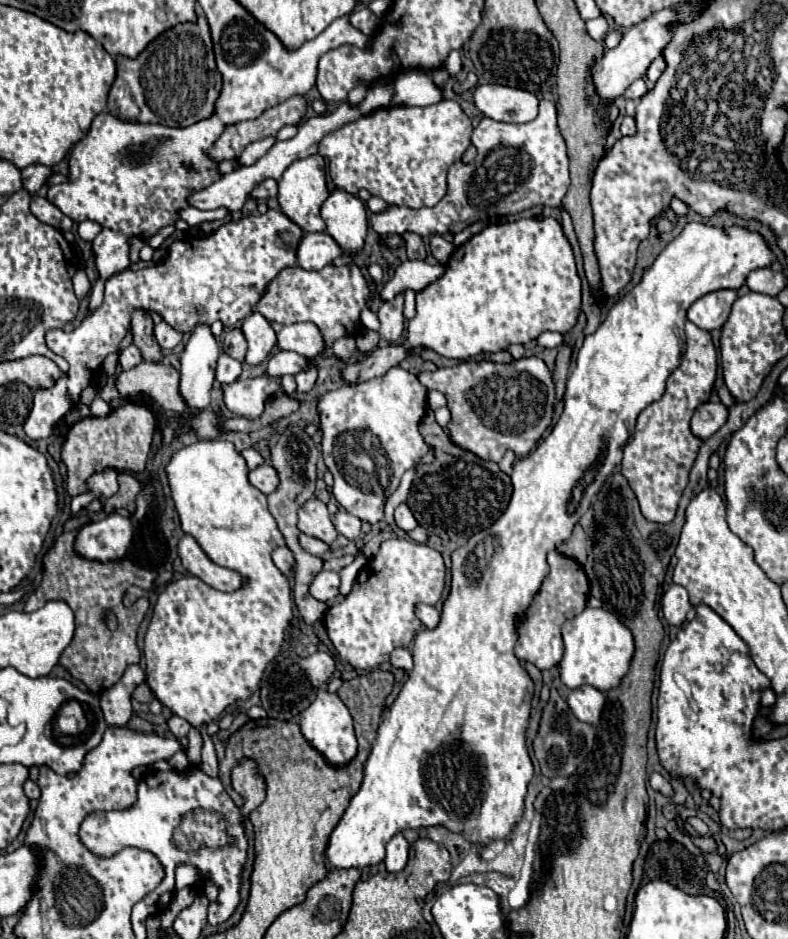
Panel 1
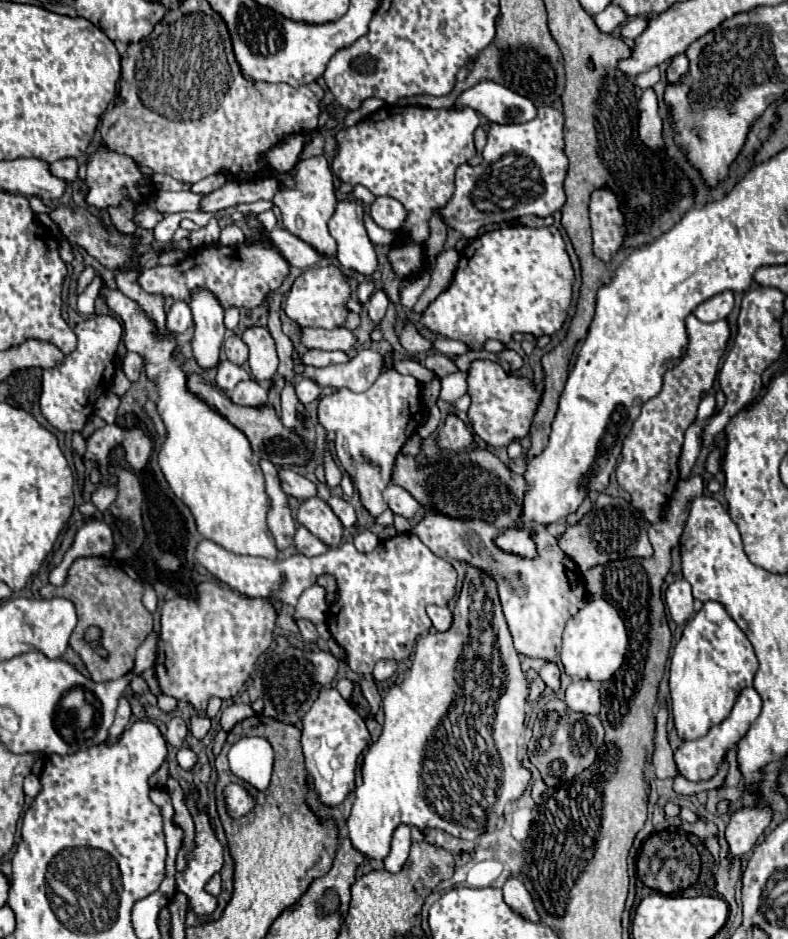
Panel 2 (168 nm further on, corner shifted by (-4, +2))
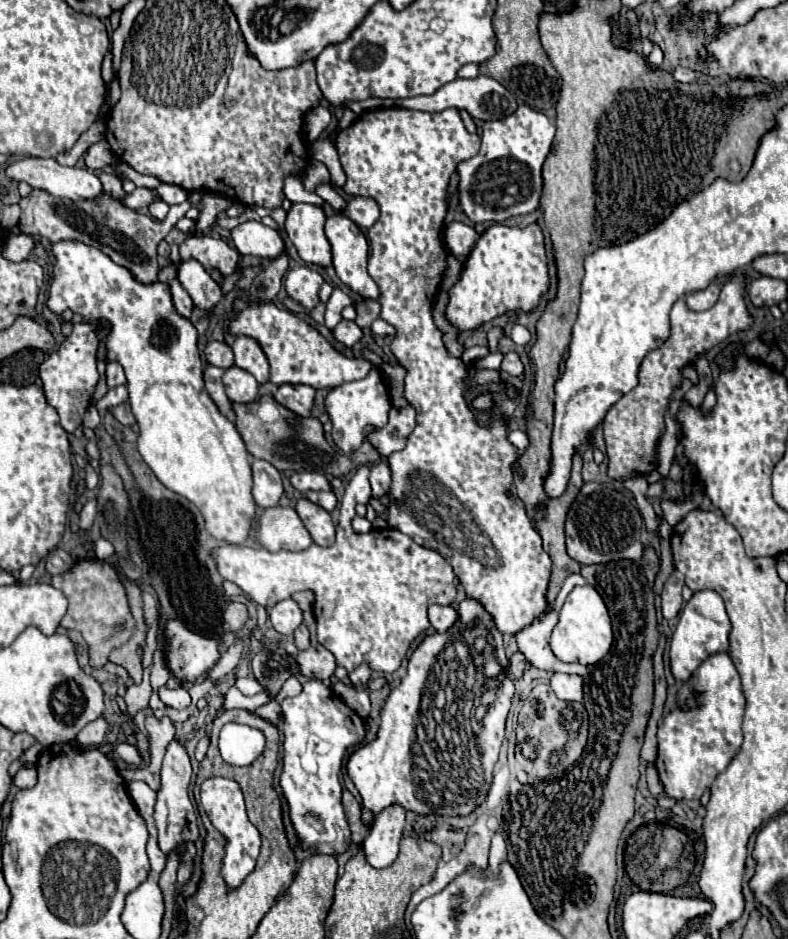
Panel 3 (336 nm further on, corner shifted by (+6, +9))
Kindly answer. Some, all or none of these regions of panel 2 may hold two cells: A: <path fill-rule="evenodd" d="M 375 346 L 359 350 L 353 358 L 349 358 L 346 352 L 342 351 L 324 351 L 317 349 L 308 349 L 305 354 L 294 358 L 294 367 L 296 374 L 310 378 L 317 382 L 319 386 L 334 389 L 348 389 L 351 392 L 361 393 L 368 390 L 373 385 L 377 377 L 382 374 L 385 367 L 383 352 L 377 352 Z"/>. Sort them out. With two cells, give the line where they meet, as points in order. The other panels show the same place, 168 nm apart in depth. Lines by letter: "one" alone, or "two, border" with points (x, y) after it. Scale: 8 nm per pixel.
A: two, border (299, 356), (299, 359), (305, 365), (318, 367), (350, 360)

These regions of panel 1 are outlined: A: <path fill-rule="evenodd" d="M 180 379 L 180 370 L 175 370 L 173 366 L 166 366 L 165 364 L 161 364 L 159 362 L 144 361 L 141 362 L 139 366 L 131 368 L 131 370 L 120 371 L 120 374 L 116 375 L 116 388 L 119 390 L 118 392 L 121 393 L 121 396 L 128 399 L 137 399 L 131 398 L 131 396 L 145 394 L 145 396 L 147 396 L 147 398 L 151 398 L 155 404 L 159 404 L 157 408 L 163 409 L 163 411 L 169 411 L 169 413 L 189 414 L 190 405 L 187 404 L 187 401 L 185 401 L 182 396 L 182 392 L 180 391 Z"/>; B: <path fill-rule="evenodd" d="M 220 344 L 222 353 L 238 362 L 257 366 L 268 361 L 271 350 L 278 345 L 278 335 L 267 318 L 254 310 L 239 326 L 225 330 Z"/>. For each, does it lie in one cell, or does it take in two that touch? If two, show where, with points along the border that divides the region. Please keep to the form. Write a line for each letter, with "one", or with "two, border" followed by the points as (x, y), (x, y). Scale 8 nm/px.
A: one
B: two, border (239, 326), (247, 343), (244, 360)

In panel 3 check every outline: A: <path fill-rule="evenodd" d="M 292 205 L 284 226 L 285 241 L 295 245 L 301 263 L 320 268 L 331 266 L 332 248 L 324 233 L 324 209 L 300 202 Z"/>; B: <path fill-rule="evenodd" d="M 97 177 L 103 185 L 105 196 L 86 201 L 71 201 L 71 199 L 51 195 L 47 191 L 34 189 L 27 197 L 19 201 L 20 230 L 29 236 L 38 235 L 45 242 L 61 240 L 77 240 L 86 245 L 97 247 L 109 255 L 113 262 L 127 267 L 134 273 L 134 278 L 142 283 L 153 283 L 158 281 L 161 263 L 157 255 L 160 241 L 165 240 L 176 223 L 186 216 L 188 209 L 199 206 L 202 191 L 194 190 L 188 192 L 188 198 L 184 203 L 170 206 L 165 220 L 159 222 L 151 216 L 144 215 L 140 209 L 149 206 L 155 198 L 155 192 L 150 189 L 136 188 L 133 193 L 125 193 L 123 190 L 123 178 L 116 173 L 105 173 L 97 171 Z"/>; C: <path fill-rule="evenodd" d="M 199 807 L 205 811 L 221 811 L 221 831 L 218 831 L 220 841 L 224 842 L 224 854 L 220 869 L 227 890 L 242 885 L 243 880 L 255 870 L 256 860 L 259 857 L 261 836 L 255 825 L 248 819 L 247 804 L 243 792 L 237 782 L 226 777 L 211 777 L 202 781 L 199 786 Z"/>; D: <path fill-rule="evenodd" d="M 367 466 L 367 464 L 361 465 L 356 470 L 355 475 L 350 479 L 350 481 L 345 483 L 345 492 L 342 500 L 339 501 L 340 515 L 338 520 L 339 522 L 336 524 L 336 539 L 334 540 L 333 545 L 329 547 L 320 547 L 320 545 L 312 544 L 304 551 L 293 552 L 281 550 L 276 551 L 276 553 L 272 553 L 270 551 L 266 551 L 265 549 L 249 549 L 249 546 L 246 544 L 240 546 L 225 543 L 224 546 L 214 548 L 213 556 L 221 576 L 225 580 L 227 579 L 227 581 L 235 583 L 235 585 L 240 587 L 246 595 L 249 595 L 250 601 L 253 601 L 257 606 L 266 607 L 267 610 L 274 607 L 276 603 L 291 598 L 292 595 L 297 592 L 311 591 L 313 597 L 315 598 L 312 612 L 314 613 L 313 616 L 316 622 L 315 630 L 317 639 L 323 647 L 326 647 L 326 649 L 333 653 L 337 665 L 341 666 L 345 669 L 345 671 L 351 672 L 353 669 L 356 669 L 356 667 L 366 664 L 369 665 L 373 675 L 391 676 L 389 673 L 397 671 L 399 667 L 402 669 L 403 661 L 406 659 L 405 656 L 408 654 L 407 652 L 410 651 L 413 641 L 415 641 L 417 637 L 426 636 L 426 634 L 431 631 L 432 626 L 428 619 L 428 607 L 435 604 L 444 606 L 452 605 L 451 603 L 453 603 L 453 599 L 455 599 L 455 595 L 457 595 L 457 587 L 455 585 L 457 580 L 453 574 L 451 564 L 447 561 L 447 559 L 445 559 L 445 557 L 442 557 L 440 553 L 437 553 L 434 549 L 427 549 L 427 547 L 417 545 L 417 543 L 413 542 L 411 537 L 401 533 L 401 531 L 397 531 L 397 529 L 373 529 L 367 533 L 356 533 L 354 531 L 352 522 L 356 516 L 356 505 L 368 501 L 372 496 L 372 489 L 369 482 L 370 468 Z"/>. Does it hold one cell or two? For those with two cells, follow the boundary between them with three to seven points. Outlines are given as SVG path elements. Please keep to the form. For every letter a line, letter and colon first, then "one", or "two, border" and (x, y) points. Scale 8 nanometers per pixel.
A: one
B: two, border (124, 192), (119, 200), (128, 208), (139, 211)
C: one
D: one

